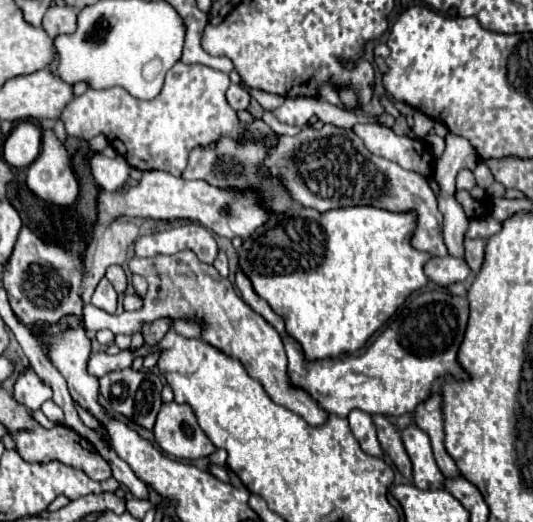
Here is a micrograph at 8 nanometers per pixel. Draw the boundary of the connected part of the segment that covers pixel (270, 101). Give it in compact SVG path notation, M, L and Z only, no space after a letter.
M244 87L244 89L252 95L252 99L256 99L268 111L274 111L284 103L284 97L280 97L280 95L270 95L270 93L264 93L258 89L248 89L248 87Z

